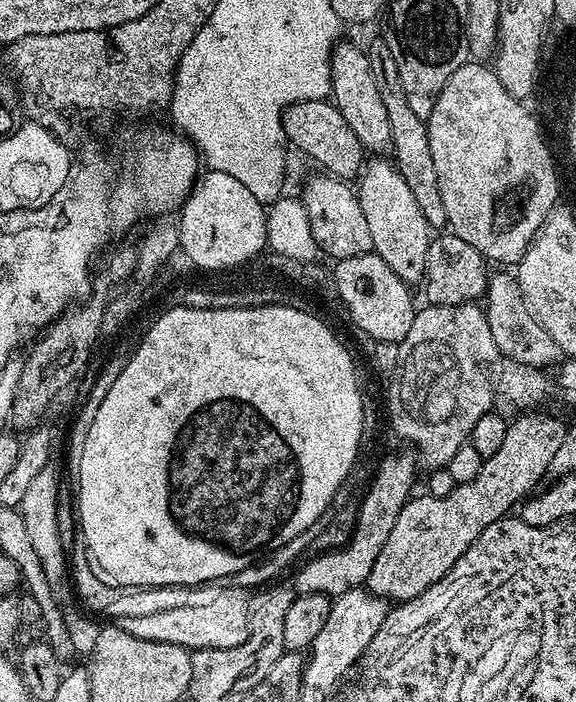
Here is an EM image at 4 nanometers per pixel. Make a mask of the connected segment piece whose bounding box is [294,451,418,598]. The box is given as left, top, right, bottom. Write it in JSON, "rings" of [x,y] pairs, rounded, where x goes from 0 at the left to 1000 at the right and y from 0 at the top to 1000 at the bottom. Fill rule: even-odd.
{"rings":[[[708,644],[674,650],[655,664],[653,679],[648,681],[639,702],[634,704],[632,712],[623,714],[625,732],[618,738],[611,771],[582,786],[569,786],[563,792],[542,792],[536,803],[519,805],[523,809],[514,815],[514,832],[510,830],[512,842],[519,848],[559,846],[582,852],[608,842],[609,838],[637,833],[642,812],[649,812],[649,801],[663,778],[670,778],[670,766],[677,766],[677,755],[684,755],[684,744],[691,732],[701,725],[701,719],[708,717],[719,701],[715,687],[722,678],[726,661],[717,645]]]}

